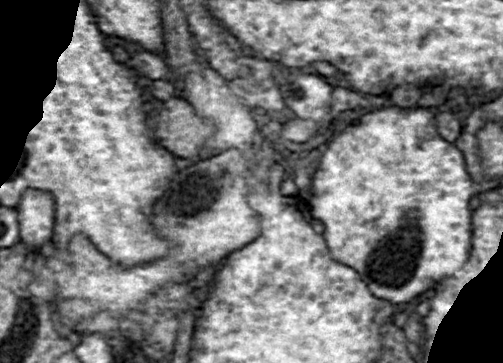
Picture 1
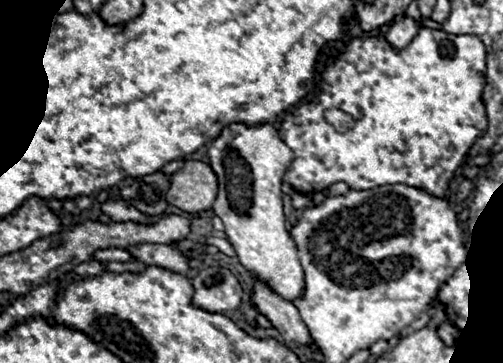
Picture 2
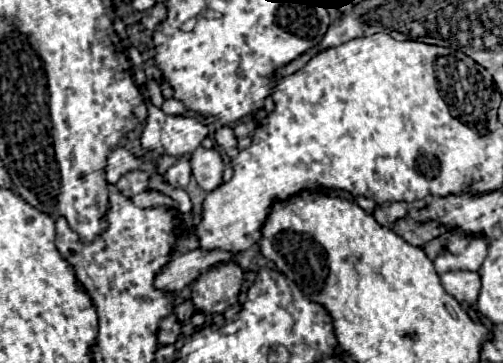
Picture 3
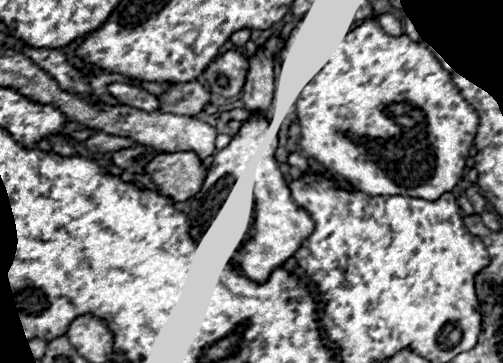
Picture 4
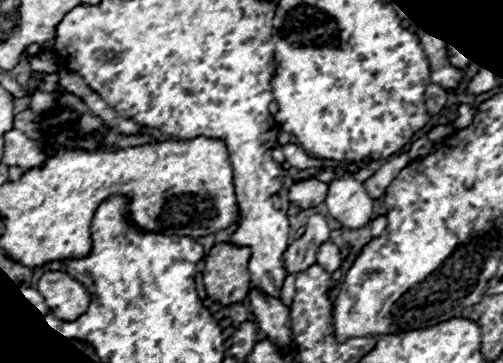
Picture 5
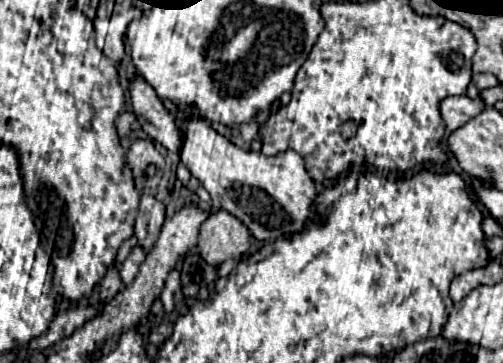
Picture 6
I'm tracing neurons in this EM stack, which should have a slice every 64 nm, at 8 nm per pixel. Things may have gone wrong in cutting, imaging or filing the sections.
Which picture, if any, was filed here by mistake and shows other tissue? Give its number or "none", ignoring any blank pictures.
none

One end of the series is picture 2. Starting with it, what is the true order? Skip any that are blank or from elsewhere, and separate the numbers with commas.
2, 6, 4, 1, 5, 3

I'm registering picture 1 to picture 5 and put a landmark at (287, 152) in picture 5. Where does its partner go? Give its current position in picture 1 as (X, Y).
(298, 181)

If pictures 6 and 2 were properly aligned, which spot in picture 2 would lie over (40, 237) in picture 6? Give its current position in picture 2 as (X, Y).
(113, 351)

